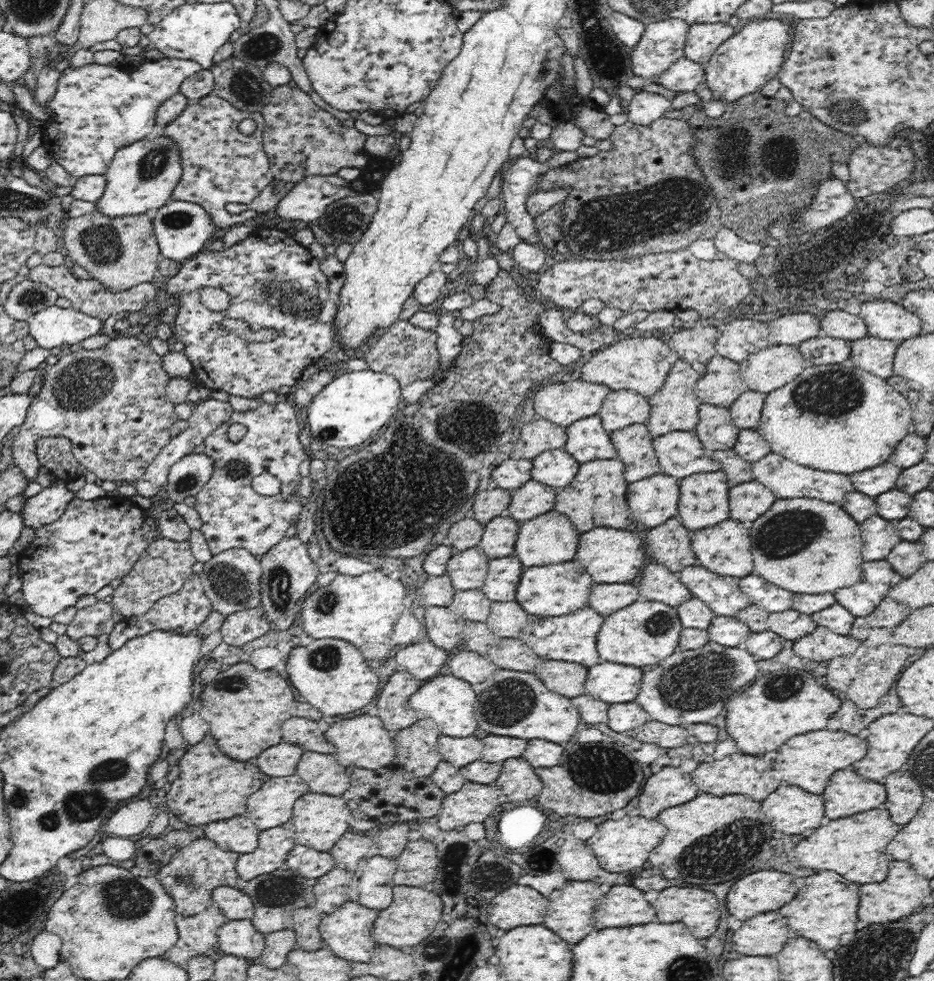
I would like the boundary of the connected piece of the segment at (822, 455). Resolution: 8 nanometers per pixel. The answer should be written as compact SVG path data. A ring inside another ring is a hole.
M850 363L824 366L811 364L793 381L767 394L757 429L772 453L816 470L851 475L889 460L898 443L914 428L910 413L910 403L902 393L888 386L883 378L862 371ZM798 400L806 400L806 404L800 406Z

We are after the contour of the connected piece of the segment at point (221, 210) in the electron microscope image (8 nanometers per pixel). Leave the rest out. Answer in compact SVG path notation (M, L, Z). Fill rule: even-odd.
M214 94L189 101L176 120L166 124L161 135L174 141L180 155L182 176L174 188L170 200L190 201L204 208L215 228L228 230L255 219L255 211L246 210L239 214L226 211L228 202L250 204L273 180L270 161L263 147L264 117L259 112L244 112L227 100ZM242 120L255 120L256 131L245 136L238 131Z

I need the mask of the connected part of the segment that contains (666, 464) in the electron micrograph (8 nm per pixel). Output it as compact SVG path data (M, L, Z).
M674 431L653 439L653 447L657 461L660 462L662 474L676 477L680 480L698 472L716 472L721 464L702 446L694 431Z

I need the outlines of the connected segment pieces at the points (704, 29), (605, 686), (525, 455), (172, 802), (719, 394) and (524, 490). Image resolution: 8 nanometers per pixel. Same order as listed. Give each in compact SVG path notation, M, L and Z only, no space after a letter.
M694 24L690 26L684 46L684 57L706 65L714 51L732 37L737 29L728 24Z
M601 661L587 670L586 695L609 706L632 702L638 697L642 680L640 667Z
M533 417L522 424L518 440L513 444L513 454L517 458L531 460L547 450L564 448L566 441L567 427Z
M206 736L188 752L185 750L178 768L180 776L178 780L171 782L168 796L164 798L168 802L168 808L182 822L192 826L207 825L246 814L248 796L254 794L269 779L269 776L260 772L256 766L232 760L226 754L222 754L212 736Z
M718 354L708 361L706 374L695 386L703 403L726 408L746 391L748 387L740 377L739 364Z
M530 479L511 493L506 515L525 523L555 510L555 489Z

